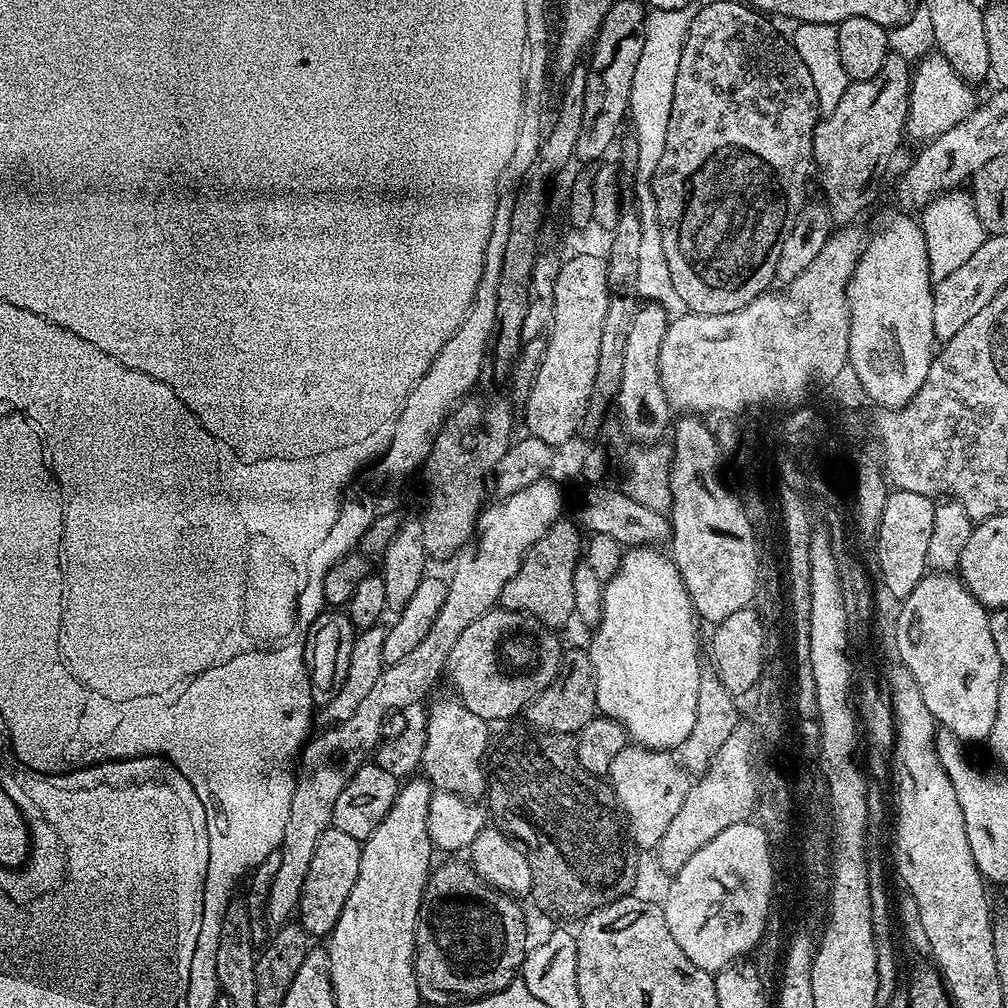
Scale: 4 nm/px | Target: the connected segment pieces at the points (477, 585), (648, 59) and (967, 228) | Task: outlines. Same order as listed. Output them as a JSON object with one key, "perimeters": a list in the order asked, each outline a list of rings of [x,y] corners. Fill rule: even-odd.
{"perimeters":[[[[545,478],[534,482],[534,486],[526,486],[526,490],[518,490],[518,494],[503,497],[498,503],[492,509],[489,507],[478,521],[472,564],[458,565],[452,577],[447,577],[442,610],[438,610],[434,622],[426,630],[426,638],[422,638],[422,642],[418,642],[402,662],[385,667],[378,682],[374,682],[366,699],[354,714],[350,714],[350,718],[328,726],[317,740],[307,741],[302,752],[304,765],[301,768],[299,765],[290,802],[290,818],[286,818],[286,834],[279,847],[282,863],[274,882],[270,882],[266,897],[266,913],[272,926],[291,921],[299,909],[306,870],[310,870],[310,861],[314,859],[314,846],[318,846],[318,838],[322,838],[327,828],[332,827],[332,811],[334,802],[338,802],[338,794],[342,794],[346,782],[350,782],[352,775],[381,743],[384,719],[395,712],[411,709],[411,704],[418,703],[435,686],[436,679],[445,675],[450,650],[454,650],[454,642],[458,642],[462,630],[500,604],[506,582],[518,574],[528,552],[563,517],[560,515],[564,512],[564,492],[552,478]]],[[[691,7],[682,10],[651,9],[647,13],[646,42],[642,42],[642,54],[638,58],[638,66],[634,70],[634,86],[630,90],[628,116],[630,117],[631,135],[638,142],[638,158],[636,159],[635,183],[636,200],[641,224],[648,224],[648,236],[657,236],[660,228],[652,228],[652,219],[656,216],[656,195],[652,192],[652,179],[656,173],[656,156],[660,155],[660,148],[666,150],[666,126],[670,126],[670,106],[674,102],[674,78],[678,78],[678,58],[682,58],[682,46],[686,42],[686,34],[690,30],[690,22],[694,15]]],[[[964,190],[945,192],[929,200],[919,213],[918,223],[926,238],[928,275],[936,282],[945,280],[947,276],[954,274],[954,270],[958,270],[958,266],[963,266],[986,239],[976,207],[972,205],[971,195]]]]}

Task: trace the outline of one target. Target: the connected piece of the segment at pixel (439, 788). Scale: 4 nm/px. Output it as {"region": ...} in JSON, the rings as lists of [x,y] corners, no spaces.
{"region":[[[459,698],[451,699],[434,701],[432,709],[428,712],[428,725],[423,725],[422,728],[424,734],[422,772],[437,792],[480,798],[486,792],[486,753],[490,748],[489,725],[482,718],[478,718],[478,714],[470,714],[470,710],[466,710],[466,706]]]}

